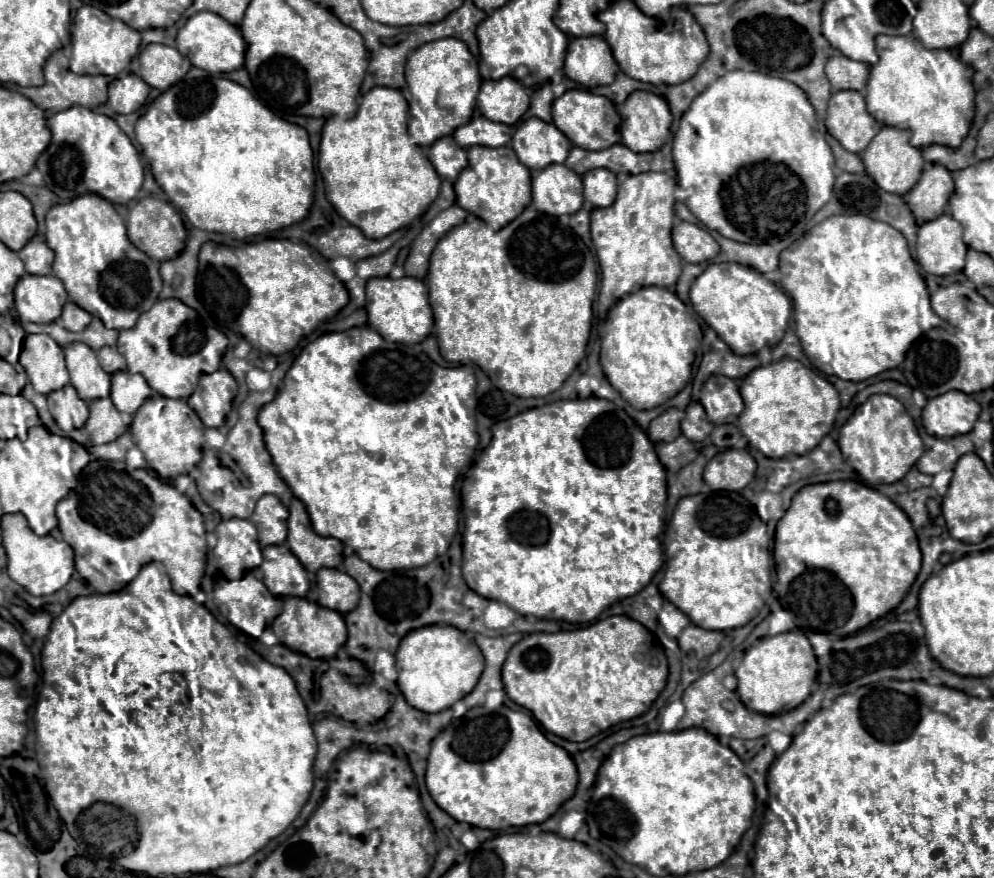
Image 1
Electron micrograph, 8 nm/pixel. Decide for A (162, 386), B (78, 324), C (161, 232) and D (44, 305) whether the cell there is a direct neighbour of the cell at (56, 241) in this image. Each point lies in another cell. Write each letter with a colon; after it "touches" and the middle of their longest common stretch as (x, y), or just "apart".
A: touches (139, 316)
B: touches (80, 307)
C: touches (140, 249)
D: touches (63, 284)

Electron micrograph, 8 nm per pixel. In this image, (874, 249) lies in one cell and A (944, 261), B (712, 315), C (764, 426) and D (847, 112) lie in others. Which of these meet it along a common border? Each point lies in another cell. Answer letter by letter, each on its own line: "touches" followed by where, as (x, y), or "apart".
A: touches (917, 262)
B: touches (791, 305)
C: touches (817, 371)
D: apart

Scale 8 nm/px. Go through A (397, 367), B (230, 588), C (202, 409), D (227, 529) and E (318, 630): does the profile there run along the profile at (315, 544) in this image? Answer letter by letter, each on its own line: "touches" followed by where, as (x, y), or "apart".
A: touches (311, 522)
B: apart
C: apart
D: apart
E: apart

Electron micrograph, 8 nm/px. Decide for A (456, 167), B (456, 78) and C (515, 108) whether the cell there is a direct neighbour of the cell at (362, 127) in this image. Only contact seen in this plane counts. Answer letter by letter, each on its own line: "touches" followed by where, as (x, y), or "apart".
A: touches (434, 167)
B: touches (408, 128)
C: apart

